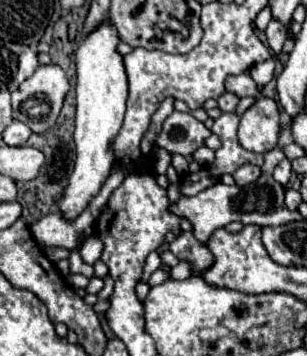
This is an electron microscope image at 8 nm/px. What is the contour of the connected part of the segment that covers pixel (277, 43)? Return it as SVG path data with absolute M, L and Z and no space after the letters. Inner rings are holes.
M273 18L273 20L269 22L265 34L267 34L267 42L269 42L269 46L273 48L273 52L279 54L281 48L283 48L283 42L285 42L285 26L283 26L279 20Z

